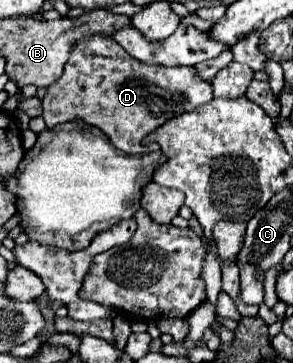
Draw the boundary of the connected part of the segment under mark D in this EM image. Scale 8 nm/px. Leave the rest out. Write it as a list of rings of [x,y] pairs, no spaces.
[[[89,36],[73,48],[63,76],[47,88],[47,96],[43,98],[43,118],[49,128],[55,128],[57,124],[81,118],[91,126],[97,126],[103,130],[111,144],[119,148],[125,154],[145,154],[147,148],[143,146],[143,138],[169,122],[171,118],[191,112],[201,104],[209,104],[213,100],[213,88],[211,82],[203,80],[197,70],[191,66],[153,66],[145,62],[137,62],[137,58],[131,58],[113,38],[103,36]]]

